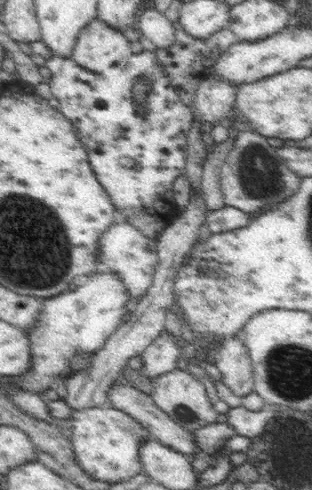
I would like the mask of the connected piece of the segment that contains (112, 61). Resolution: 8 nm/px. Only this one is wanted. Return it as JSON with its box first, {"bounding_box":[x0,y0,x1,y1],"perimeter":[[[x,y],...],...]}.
{"bounding_box":[71,18,133,75],"perimeter":[[[95,18],[76,37],[71,59],[88,71],[106,75],[126,68],[133,54],[126,33]]]}

